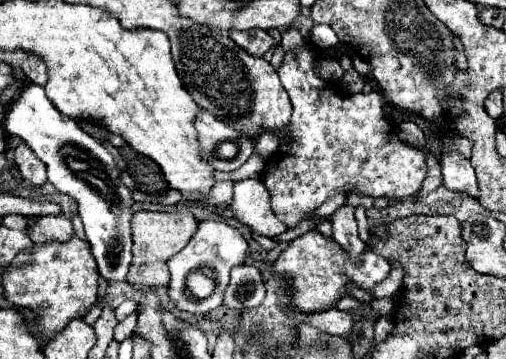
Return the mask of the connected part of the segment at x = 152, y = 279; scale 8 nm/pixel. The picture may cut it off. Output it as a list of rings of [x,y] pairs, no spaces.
[[[189,210],[181,212],[135,212],[133,214],[133,264],[127,274],[127,282],[135,290],[145,290],[151,286],[167,286],[169,270],[167,260],[181,252],[183,246],[193,238],[197,230],[197,220]]]

